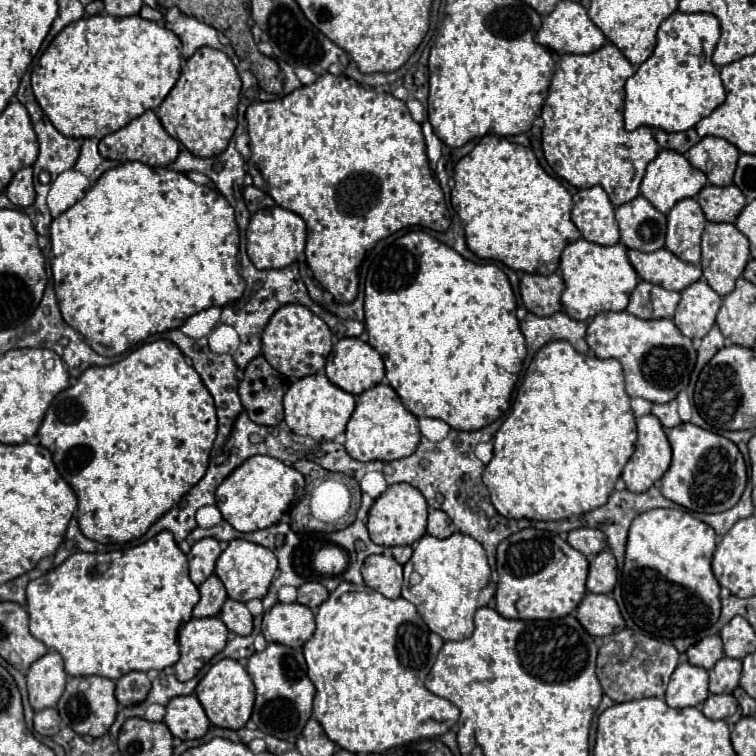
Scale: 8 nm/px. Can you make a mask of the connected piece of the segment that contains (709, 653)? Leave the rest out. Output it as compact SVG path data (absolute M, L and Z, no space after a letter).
M706 636L700 642L696 642L694 646L690 646L686 652L688 662L694 666L700 666L704 670L710 670L722 656L724 656L724 652L722 652L720 636Z

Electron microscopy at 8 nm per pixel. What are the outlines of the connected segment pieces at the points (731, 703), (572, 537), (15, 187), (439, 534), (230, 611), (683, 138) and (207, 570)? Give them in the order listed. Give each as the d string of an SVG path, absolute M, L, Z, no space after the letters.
M710 694L702 706L702 712L710 720L724 720L728 724L736 724L742 718L740 706L732 694Z
M576 528L568 534L568 544L580 550L584 556L594 556L606 550L606 536L598 528Z
M22 168L14 174L12 182L6 188L8 200L18 206L26 208L34 202L34 186L32 186L32 168Z
M432 510L428 514L428 534L430 536L434 536L434 538L448 538L454 532L456 532L454 522L442 510Z
M226 600L220 612L220 620L226 624L226 628L234 634L248 636L252 632L252 614L248 612L244 602L238 600Z
M690 128L690 130L686 130L686 132L676 132L676 134L658 130L658 132L656 132L656 142L658 142L658 146L664 148L664 150L674 150L674 152L686 154L694 144L700 142L700 136L696 134L694 128Z
M202 538L192 546L188 554L188 569L190 580L196 586L200 586L214 572L214 564L220 552L222 548L216 538Z

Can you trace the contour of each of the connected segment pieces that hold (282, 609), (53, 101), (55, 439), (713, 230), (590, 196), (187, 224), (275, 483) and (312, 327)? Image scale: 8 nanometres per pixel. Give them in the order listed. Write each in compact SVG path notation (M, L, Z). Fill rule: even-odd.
M274 604L264 614L262 634L266 642L286 644L290 648L302 648L306 640L314 634L314 614L304 604Z
M96 14L96 16L84 16L72 24L68 24L46 48L46 52L38 58L38 64L31 70L31 88L34 90L34 96L40 104L40 108L44 110L44 114L48 116L48 120L54 124L54 128L70 138L104 138L116 130L120 130L122 126L126 126L130 120L138 118L140 114L144 114L146 110L156 110L162 100L168 96L168 92L172 90L172 86L176 84L176 80L180 78L180 68L182 68L182 43L178 40L178 36L174 32L170 32L166 26L146 20L142 16L128 16L128 18L116 18L110 14Z
M156 340L156 342L148 342L138 346L136 350L132 350L124 360L110 364L110 366L90 366L78 380L76 384L72 384L70 388L62 390L54 402L50 404L44 422L38 430L38 440L44 448L48 448L52 452L54 464L60 472L60 476L74 488L76 496L78 496L78 524L80 530L86 538L96 540L96 542L106 542L106 538L124 544L130 540L136 540L140 536L146 534L146 530L158 520L162 518L196 482L202 480L202 476L206 474L208 468L208 460L210 460L210 448L214 444L216 438L216 408L214 408L214 400L210 396L210 392L206 392L206 386L202 384L202 378L198 376L198 372L194 372L194 368L184 360L182 352L178 350L176 344L172 344L170 340Z
M710 222L704 230L702 236L702 262L700 268L704 272L706 282L710 284L710 288L720 294L726 296L734 290L734 282L742 276L746 262L750 260L750 250L748 250L748 238L734 226L734 224L714 224Z
M602 186L584 188L572 208L572 222L580 234L600 246L614 246L620 242L614 206Z
M124 162L108 172L104 172L98 182L86 192L82 200L78 200L72 208L62 212L58 218L54 218L50 224L52 281L62 318L66 324L70 324L76 332L80 332L90 348L98 352L100 356L118 356L130 350L134 344L139 344L154 334L180 328L192 314L202 312L212 306L226 306L228 302L234 302L242 296L246 282L242 280L238 272L238 226L234 220L234 210L228 204L228 200L210 186L194 184L186 174L168 170L168 168L152 168L142 162Z
M252 456L240 464L218 488L216 488L216 506L222 512L222 518L230 522L238 532L256 532L276 524L282 514L290 508L298 494L304 490L304 478L292 466L270 458L270 456Z
M284 304L274 312L261 338L262 356L286 378L298 380L324 370L326 356L332 350L332 332L312 310L302 304Z

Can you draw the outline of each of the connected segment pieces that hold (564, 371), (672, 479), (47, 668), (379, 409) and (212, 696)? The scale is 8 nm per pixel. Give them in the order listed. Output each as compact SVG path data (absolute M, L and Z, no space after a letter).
M552 340L538 350L528 366L518 386L512 412L494 436L494 458L486 466L482 480L494 508L504 518L564 520L606 504L624 464L634 452L634 442L636 422L630 396L624 390L622 364L614 358L600 360L584 356L566 340Z
M690 422L678 424L666 434L672 446L672 462L660 480L662 494L690 512L714 514L736 506L746 488L746 464L736 444Z
M50 650L46 656L42 656L30 666L26 680L28 680L30 706L36 712L42 708L56 706L56 702L60 700L64 692L64 684L66 684L62 656Z
M378 384L356 398L356 410L352 412L350 422L346 426L346 444L344 444L346 452L354 460L392 462L410 456L416 450L418 442L420 442L418 418L402 406L398 394L390 386Z
M224 658L224 660L216 662L206 672L206 676L198 682L196 694L198 694L198 700L200 700L206 716L210 718L210 722L214 726L230 728L230 730L240 730L250 720L252 706L254 706L254 684L252 684L246 668L240 666L232 658Z

